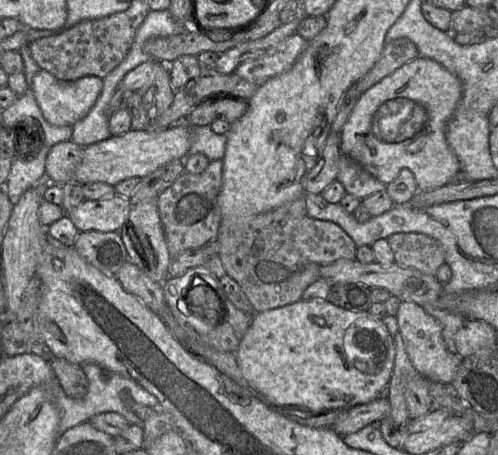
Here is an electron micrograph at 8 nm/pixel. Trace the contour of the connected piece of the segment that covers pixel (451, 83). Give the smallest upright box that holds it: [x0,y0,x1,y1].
[340,56,462,191]

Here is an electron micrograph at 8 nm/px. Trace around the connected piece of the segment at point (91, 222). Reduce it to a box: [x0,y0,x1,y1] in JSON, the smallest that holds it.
[65,194,130,232]

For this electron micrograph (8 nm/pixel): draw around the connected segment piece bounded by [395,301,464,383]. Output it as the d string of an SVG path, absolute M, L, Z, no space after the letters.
M401 301L395 317L405 350L417 372L435 383L451 383L464 357L453 354L447 349L440 322L428 314L422 306L411 301Z

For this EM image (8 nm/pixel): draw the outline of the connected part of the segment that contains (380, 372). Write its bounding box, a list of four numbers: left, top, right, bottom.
[234,298,396,412]

